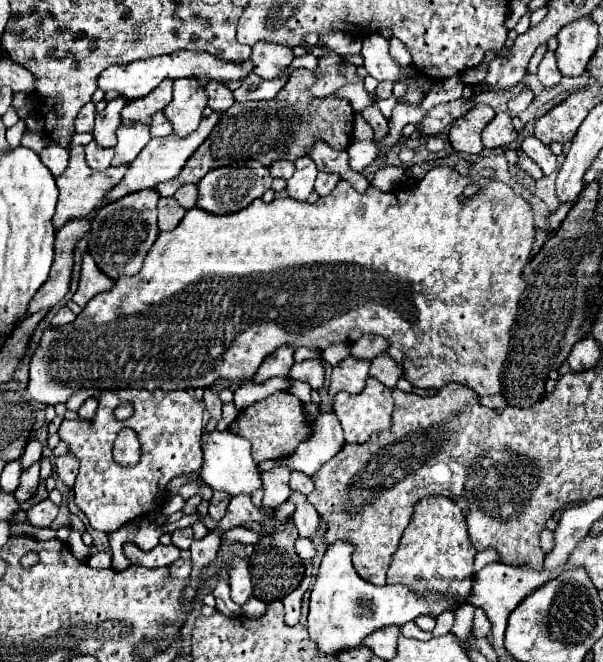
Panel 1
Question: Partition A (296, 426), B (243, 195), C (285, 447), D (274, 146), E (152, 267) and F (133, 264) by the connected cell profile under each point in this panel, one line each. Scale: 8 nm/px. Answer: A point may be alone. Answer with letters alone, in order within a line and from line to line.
A C
B
D
E
F

